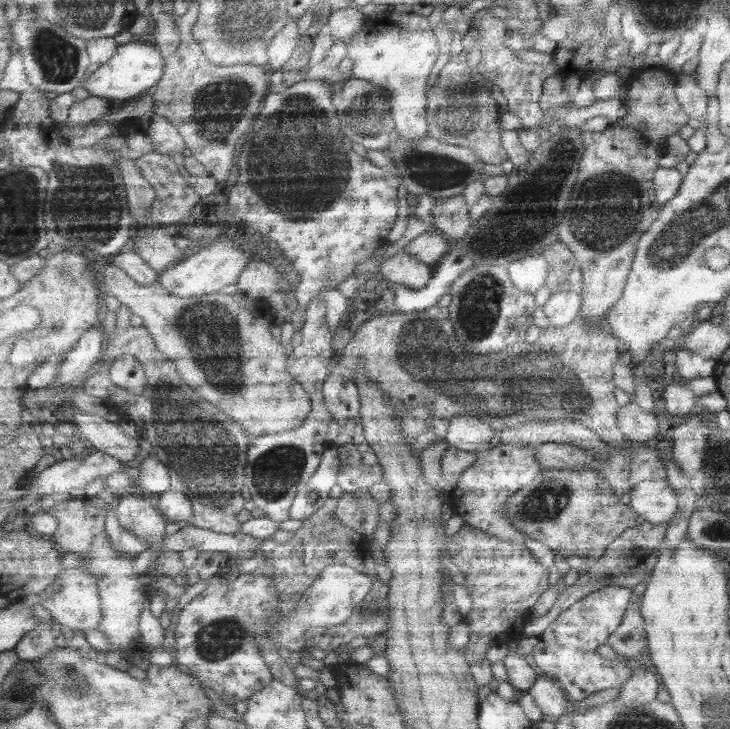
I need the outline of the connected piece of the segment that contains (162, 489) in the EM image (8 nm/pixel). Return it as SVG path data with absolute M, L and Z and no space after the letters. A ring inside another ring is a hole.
M149 454L149 458L145 458L141 462L139 470L141 470L141 474L135 484L143 488L143 496L149 496L149 494L163 496L165 492L169 492L173 488L169 468L155 454Z

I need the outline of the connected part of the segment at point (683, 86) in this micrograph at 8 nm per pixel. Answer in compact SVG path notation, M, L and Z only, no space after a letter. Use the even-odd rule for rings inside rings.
M689 72L675 76L677 84L675 84L675 102L679 104L679 110L683 114L687 114L689 120L697 120L701 122L701 128L693 132L691 138L687 138L689 150L699 154L705 148L707 142L707 132L705 132L705 110L707 110L707 96L703 94L701 88L697 88L697 80L691 78Z

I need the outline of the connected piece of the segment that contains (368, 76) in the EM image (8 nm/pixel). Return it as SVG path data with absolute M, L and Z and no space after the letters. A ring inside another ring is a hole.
M387 12L367 18L361 32L353 36L349 44L349 58L353 60L353 76L367 80L391 96L391 112L395 118L395 138L407 142L421 142L431 132L427 122L427 78L441 56L441 46L435 28L431 28L429 18L421 14Z

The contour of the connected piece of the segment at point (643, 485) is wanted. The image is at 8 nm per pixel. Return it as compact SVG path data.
M645 480L629 486L629 506L643 522L661 526L677 514L677 496L667 480Z

